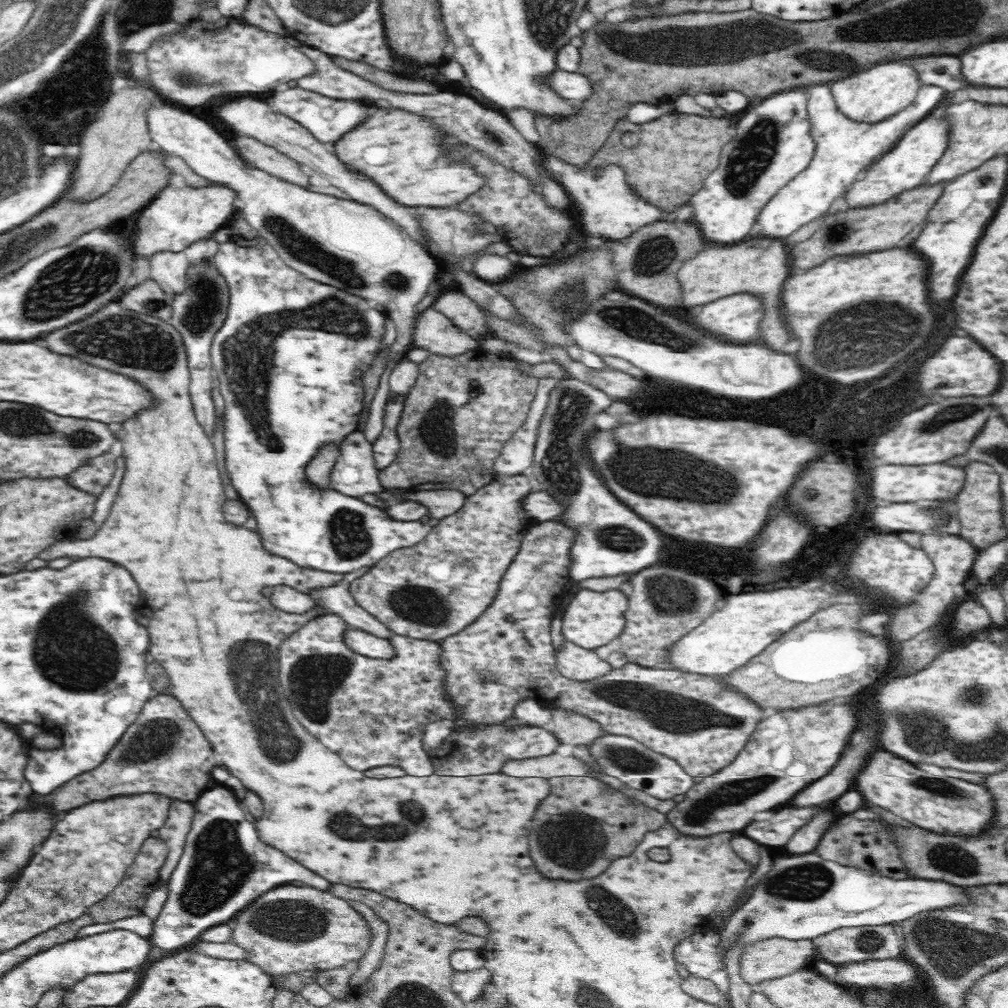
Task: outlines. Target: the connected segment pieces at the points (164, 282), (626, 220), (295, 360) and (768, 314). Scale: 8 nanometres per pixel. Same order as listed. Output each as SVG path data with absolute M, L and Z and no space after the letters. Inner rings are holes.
M161 251L149 260L150 279L154 279L171 297L186 288L189 261L184 253Z
M612 163L600 167L586 164L584 168L564 164L563 171L553 173L551 177L574 199L576 208L581 208L582 228L602 240L615 241L626 238L653 220L675 220L680 209L662 212L658 207L651 206L646 199L640 198L630 186L627 186L623 168Z
M260 236L254 238L258 241L256 246L238 246L233 242L221 243L214 256L214 264L219 270L219 274L227 282L230 289L230 310L228 310L228 318L223 321L222 328L214 335L211 344L211 363L213 364L214 378L216 384L220 384L220 392L222 399L226 402L226 410L224 410L222 427L224 427L224 445L225 445L225 464L228 470L228 476L232 480L232 486L238 490L238 498L248 507L256 521L258 521L258 531L261 535L261 541L264 547L276 556L286 557L302 568L311 568L314 570L331 572L340 575L346 575L349 572L357 571L362 568L371 568L374 562L378 562L380 558L385 558L390 552L398 550L398 548L406 548L406 546L414 546L418 542L422 542L426 538L426 534L431 532L428 523L423 524L419 521L400 522L388 515L384 509L370 506L370 504L362 501L360 498L342 494L334 490L331 485L325 487L324 490L315 490L314 486L309 486L307 482L306 467L326 445L332 442L344 442L349 434L357 431L357 424L362 413L362 400L364 399L364 388L361 376L368 370L370 364L376 354L382 350L382 340L386 332L387 315L384 312L374 310L368 302L358 296L346 294L338 288L332 288L327 284L314 282L306 275L292 270L290 266L286 266L280 256L276 254L276 250L268 243L260 242Z
M746 238L726 247L720 247L719 244L708 245L678 270L681 302L690 308L690 306L713 303L714 300L724 296L755 295L755 298L763 300L764 318L760 324L762 340L770 348L782 350L782 346L790 340L787 323L782 320L781 307L782 284L790 276L788 250L788 245L784 246L782 239Z

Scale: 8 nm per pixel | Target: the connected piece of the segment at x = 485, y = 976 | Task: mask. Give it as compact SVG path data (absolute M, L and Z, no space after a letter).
M485 967L467 972L453 972L453 992L465 1003L472 1003L484 992L492 980L491 972Z

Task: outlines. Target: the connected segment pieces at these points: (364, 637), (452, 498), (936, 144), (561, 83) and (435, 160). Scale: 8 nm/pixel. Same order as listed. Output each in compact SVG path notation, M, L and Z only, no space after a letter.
M347 628L343 633L343 638L352 651L362 656L387 660L394 653L394 648L391 647L388 639L374 636L373 633Z
M455 488L415 491L404 498L400 494L394 498L392 493L387 492L380 492L379 495L386 502L389 500L392 503L396 499L413 500L424 506L429 506L429 515L438 519L458 512L462 503L461 496Z
M935 109L934 114L930 113L930 116L925 116L922 122L914 124L914 128L906 131L892 150L874 161L872 166L861 174L857 182L847 190L845 196L848 206L852 208L876 206L880 202L886 202L888 198L898 196L904 190L926 184L931 168L946 152L948 124L942 114L943 109Z
M556 69L552 77L547 79L548 84L558 96L573 103L582 103L592 96L592 83L590 79L566 70Z
M370 108L370 116L339 137L331 148L346 166L378 182L382 191L400 206L456 206L486 186L488 178L476 164L467 160L467 156L451 158L450 149L466 144L445 130L432 128L426 120L428 118L420 120L400 108Z

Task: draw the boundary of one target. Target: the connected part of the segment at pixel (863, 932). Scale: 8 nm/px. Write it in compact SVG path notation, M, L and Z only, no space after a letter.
M893 925L840 928L811 942L814 944L816 954L819 954L818 957L835 966L837 964L866 962L867 960L892 959L901 954L899 939Z

